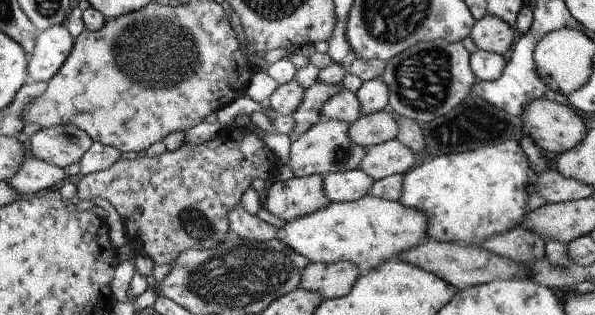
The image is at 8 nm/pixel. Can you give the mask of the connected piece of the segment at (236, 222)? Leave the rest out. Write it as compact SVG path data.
M241 205L230 215L229 226L239 237L250 241L269 242L279 236L279 230L275 226L257 215L249 214Z

